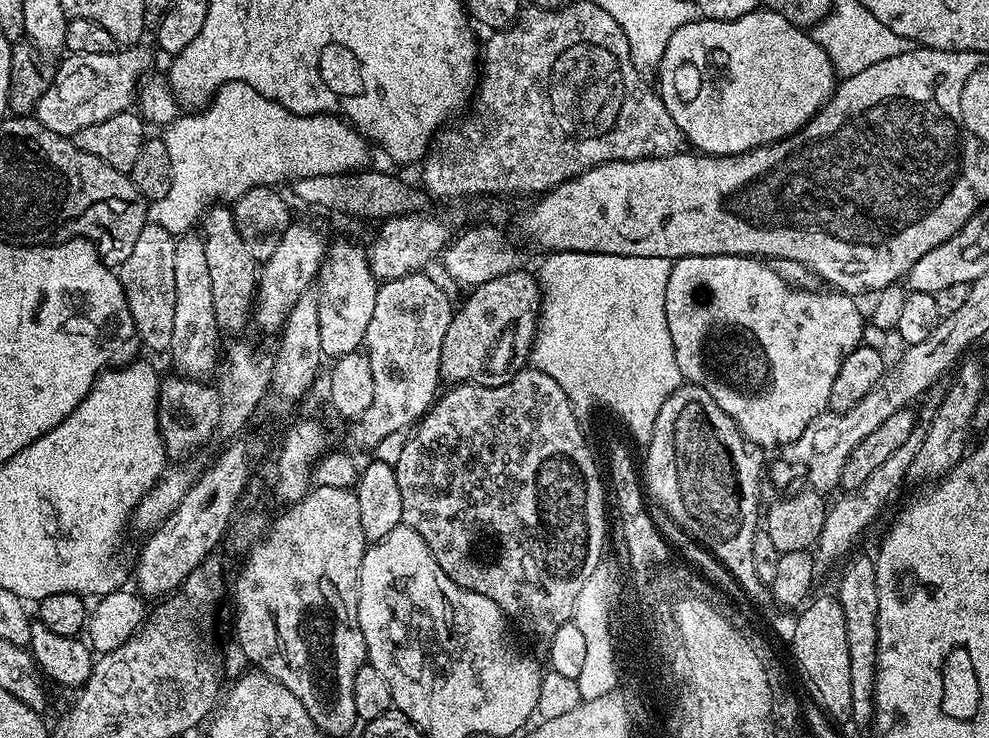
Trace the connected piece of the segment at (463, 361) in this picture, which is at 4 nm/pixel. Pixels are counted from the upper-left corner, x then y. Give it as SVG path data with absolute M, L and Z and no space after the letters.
M524 271L507 272L490 282L475 285L464 305L453 311L450 330L442 338L441 381L452 386L502 386L524 371L536 340L538 313L542 307L539 279Z

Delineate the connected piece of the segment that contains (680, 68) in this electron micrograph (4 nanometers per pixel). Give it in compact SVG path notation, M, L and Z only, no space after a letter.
M757 10L733 20L697 18L691 20L686 26L678 26L678 30L674 30L674 34L670 34L670 42L666 42L666 54L662 54L662 62L658 69L659 76L660 101L666 106L666 110L670 110L670 118L674 118L678 130L682 130L685 141L697 153L706 156L737 156L763 144L772 144L776 140L784 140L787 136L794 135L799 128L806 126L806 122L810 122L813 114L832 97L832 90L838 83L838 77L835 69L832 68L830 58L826 54L826 50L822 50L818 41L801 25L792 24L786 18L782 18L782 14L767 10Z

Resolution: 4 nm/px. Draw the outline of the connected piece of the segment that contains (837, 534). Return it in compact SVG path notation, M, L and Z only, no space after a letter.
M917 422L914 430L910 430L910 438L906 438L906 442L902 442L902 446L898 446L898 450L894 450L894 454L888 455L871 472L870 478L866 478L866 482L862 482L862 486L845 491L844 497L834 501L833 504L831 501L826 514L826 522L822 526L822 534L814 545L817 565L824 566L824 564L834 563L875 520L876 515L887 506L888 499L899 490L900 483L905 483L908 480L910 462L914 462L914 457L922 447L922 438L926 438L926 427L923 423Z

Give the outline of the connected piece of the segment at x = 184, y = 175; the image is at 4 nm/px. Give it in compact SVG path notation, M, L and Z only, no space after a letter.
M230 82L226 86L219 88L203 110L196 110L191 114L177 115L175 120L171 120L169 124L163 125L162 139L166 142L166 150L170 153L170 194L166 194L166 198L161 200L151 201L150 208L153 213L180 212L180 220L184 224L193 223L192 225L195 225L203 217L209 206L215 205L217 202L234 202L238 198L242 198L242 194L246 194L246 190L275 185L277 183L275 180L280 180L283 176L301 180L311 176L355 174L369 167L369 141L365 140L347 120L339 116L325 116L323 114L319 116L299 116L283 108L277 100L271 100L262 94L258 94L258 90L254 90L250 85L243 84L242 82Z

